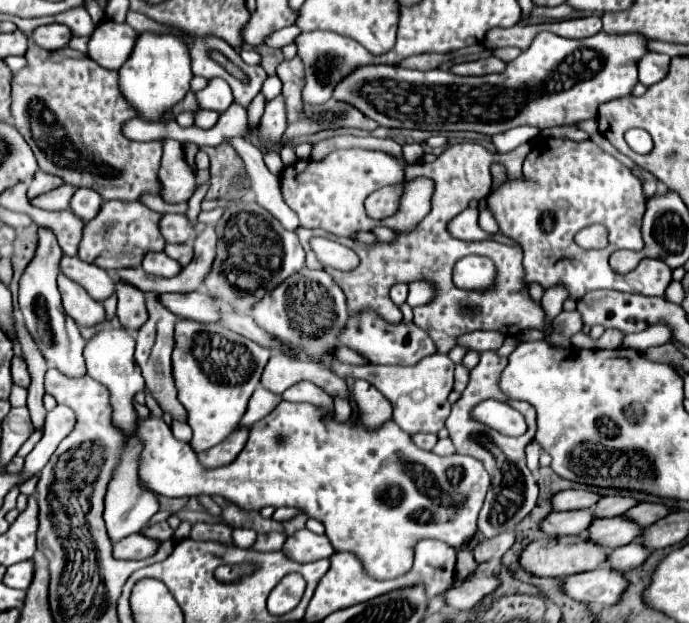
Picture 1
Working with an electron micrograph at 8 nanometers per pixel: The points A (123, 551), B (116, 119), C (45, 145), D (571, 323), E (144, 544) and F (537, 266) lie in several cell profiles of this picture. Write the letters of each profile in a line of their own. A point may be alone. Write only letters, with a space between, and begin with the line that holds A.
A E
B C
D
F

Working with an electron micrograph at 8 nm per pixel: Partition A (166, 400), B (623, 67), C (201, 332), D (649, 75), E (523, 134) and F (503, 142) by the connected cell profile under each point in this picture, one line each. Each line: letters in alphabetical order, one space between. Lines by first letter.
A
B
C
D
E F

